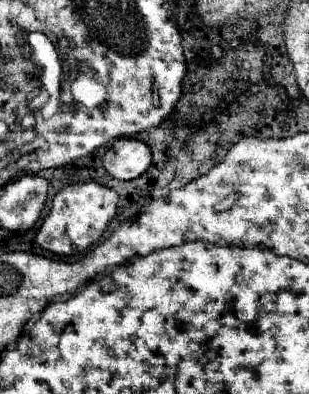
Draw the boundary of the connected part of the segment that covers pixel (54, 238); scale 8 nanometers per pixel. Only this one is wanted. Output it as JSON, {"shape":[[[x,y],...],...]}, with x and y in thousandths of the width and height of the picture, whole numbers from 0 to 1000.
{"shape":[[[239,464],[207,480],[194,480],[168,510],[168,530],[155,551],[142,556],[136,576],[123,581],[117,617],[181,647],[227,647],[227,627],[246,622],[252,637],[272,637],[304,612],[324,607],[362,551],[375,546],[382,525],[382,490],[369,480],[350,480],[324,464]]]}

